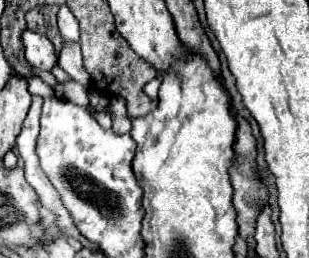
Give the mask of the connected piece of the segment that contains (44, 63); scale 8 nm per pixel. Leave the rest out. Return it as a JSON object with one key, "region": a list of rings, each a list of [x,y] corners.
{"region":[[[22,30],[22,46],[24,46],[24,56],[30,62],[30,66],[38,68],[38,70],[52,70],[52,66],[56,66],[56,52],[52,42],[34,30]]]}

